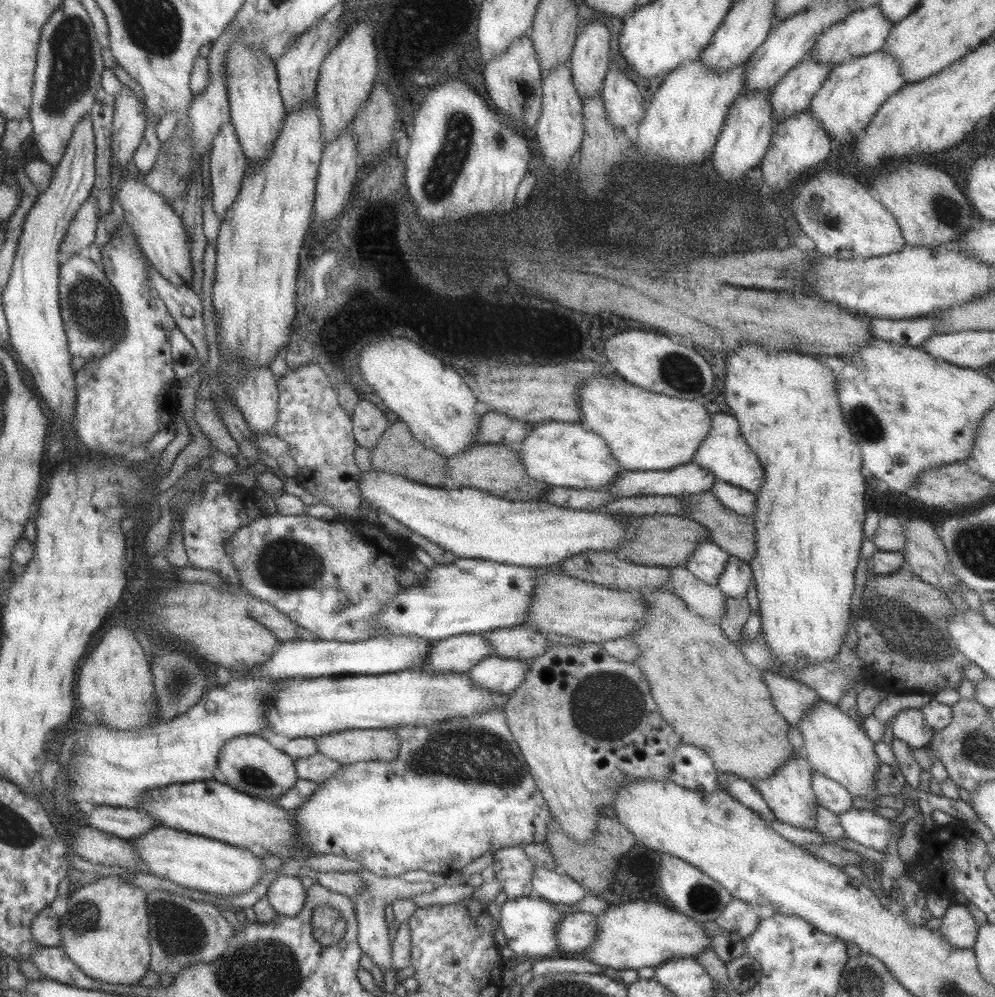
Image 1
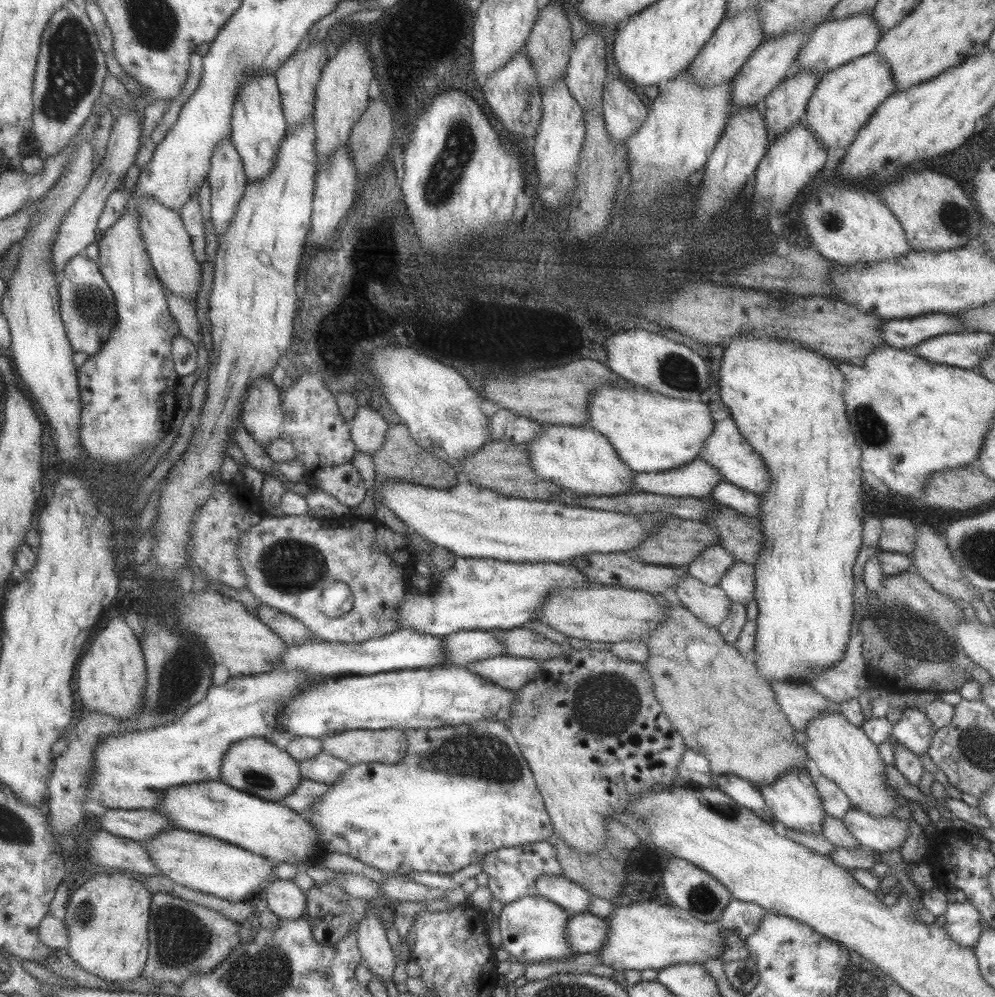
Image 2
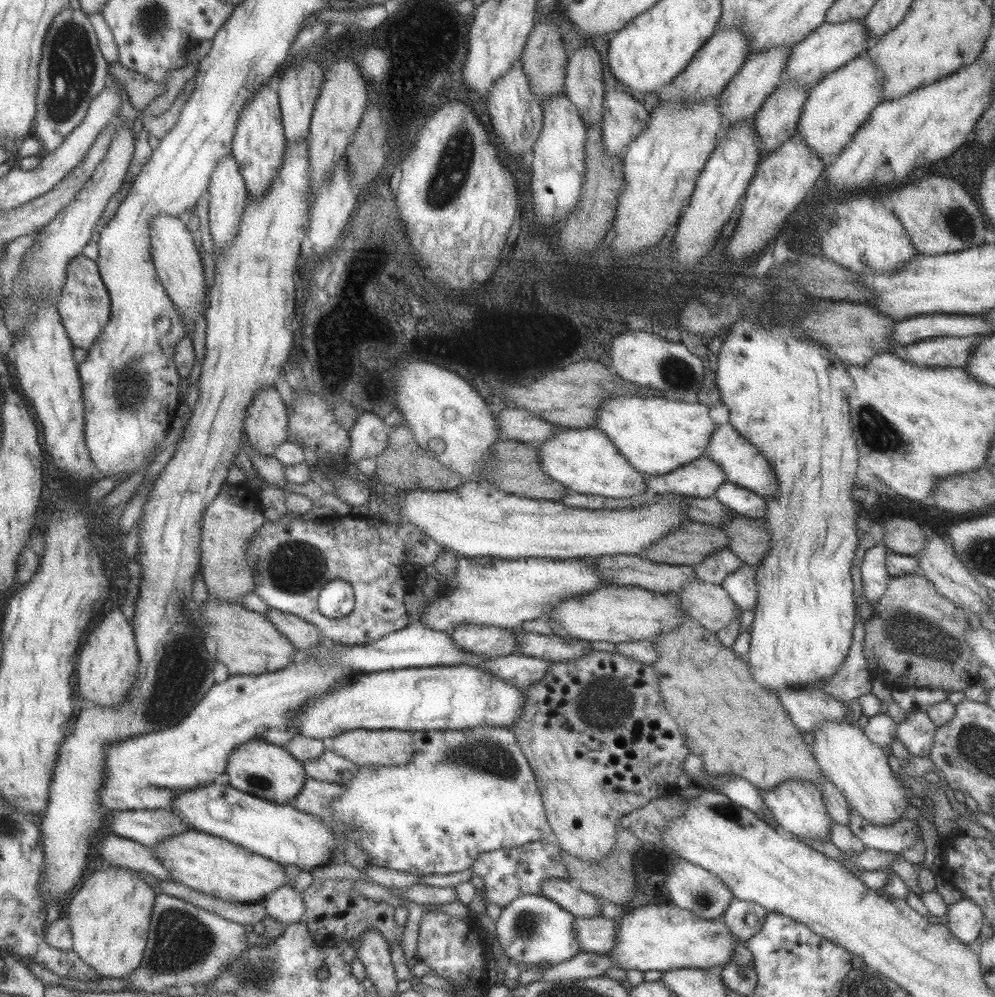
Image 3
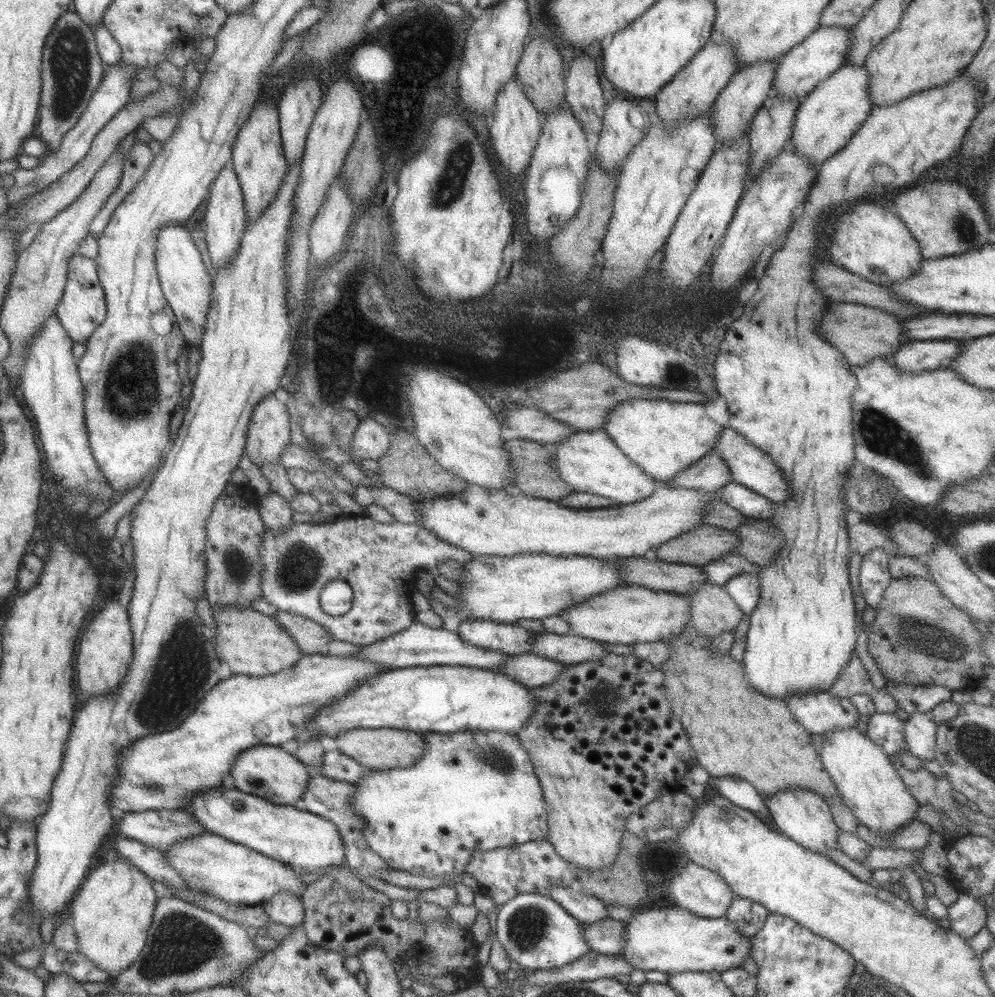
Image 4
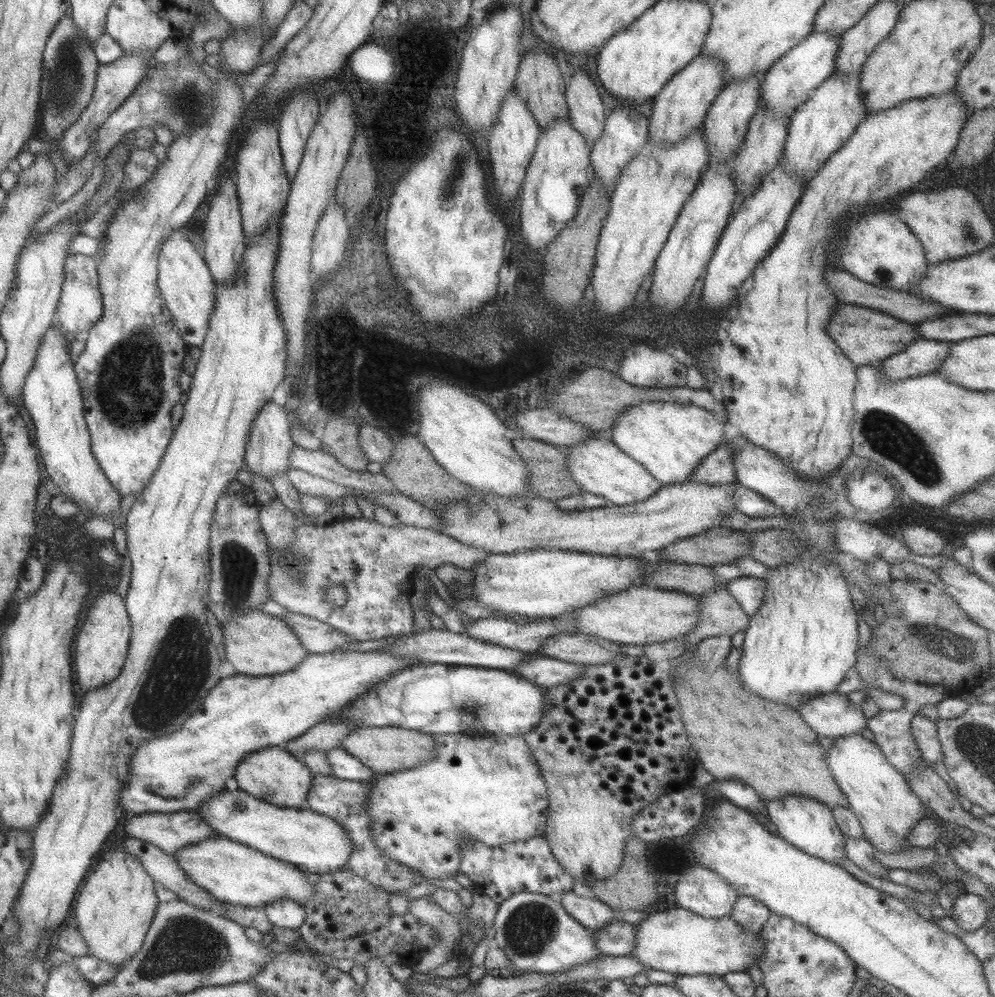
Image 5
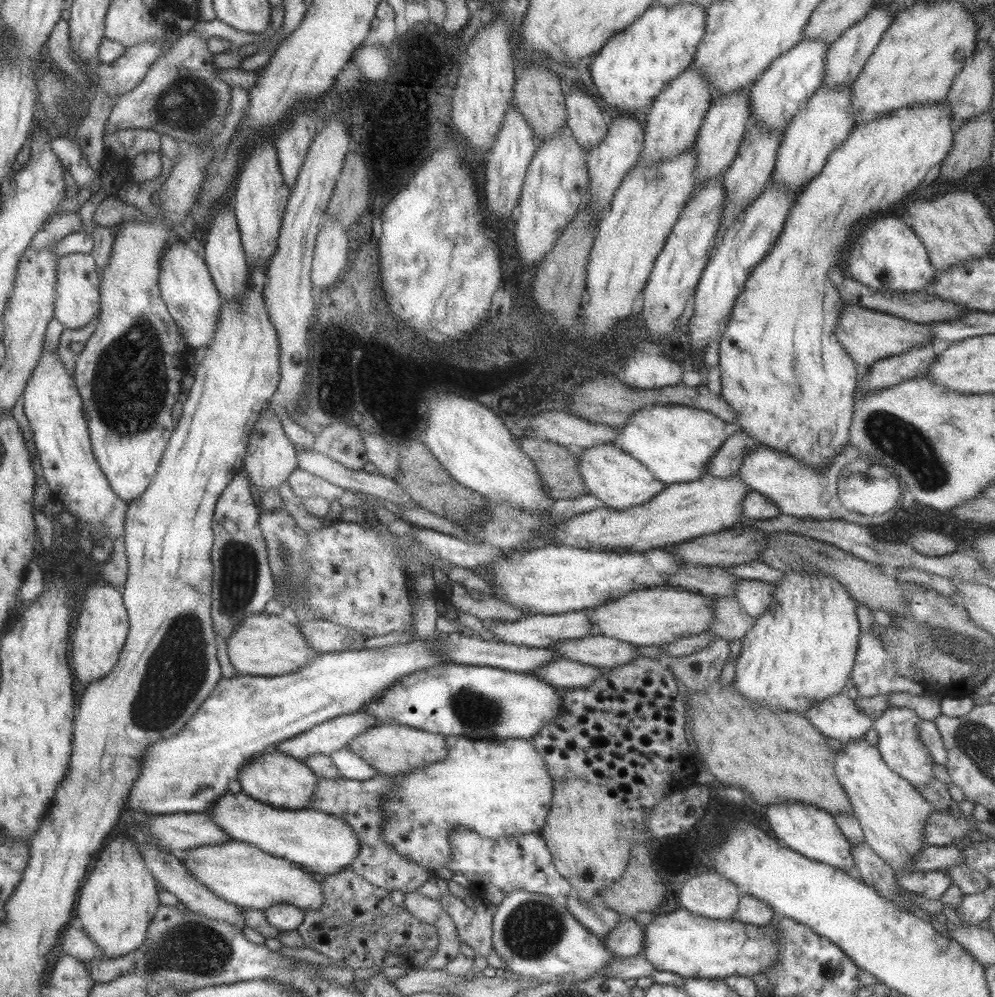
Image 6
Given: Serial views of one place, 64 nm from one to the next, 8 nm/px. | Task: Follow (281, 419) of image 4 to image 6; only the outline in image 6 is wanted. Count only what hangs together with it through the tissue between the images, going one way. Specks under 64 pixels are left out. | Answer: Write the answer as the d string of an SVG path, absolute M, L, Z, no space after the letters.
M268 412L254 423L254 428L249 433L242 467L250 478L253 490L264 492L264 490L277 489L282 482L288 480L288 476L297 468L297 458L297 452L292 442L283 434L278 418L272 412Z

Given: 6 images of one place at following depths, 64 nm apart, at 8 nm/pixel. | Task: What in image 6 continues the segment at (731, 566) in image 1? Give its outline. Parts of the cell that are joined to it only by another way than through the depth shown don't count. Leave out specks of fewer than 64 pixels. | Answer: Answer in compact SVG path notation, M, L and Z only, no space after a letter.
M743 580L737 583L735 598L740 607L754 619L761 616L768 608L774 586L761 580Z

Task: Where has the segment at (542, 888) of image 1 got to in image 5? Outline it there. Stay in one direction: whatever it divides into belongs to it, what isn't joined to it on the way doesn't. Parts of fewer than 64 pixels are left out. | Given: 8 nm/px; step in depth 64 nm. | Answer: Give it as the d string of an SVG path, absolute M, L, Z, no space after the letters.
M572 891L564 892L559 902L581 926L595 932L616 918L616 914L599 899L578 896Z

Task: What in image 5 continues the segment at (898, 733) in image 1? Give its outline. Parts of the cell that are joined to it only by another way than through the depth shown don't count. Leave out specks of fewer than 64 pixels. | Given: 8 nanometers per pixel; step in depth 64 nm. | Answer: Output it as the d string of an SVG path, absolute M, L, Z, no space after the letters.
M919 714L911 719L911 736L915 746L919 748L919 756L930 763L942 762L943 754L936 732L936 722Z

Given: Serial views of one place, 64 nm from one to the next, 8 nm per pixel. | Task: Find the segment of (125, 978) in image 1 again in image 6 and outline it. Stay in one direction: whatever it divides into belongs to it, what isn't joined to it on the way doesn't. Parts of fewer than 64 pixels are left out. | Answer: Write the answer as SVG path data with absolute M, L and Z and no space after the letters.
M117 836L109 840L96 856L79 890L75 914L85 934L101 949L102 956L114 959L135 952L146 938L147 927L160 905L158 892L153 875L131 838Z

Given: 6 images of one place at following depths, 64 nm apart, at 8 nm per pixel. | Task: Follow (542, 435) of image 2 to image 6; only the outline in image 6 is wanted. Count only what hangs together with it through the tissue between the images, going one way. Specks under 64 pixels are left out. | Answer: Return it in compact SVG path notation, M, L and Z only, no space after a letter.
M599 444L579 452L578 471L589 494L601 500L605 507L623 510L651 500L666 485L657 480L637 459L615 444Z

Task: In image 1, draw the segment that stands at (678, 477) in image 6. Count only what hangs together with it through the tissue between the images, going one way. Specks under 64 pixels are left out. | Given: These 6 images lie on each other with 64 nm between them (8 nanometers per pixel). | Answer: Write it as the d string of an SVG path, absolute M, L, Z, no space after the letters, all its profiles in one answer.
M621 378L589 379L579 389L579 396L582 414L579 424L605 441L611 451L611 456L625 471L669 470L691 462L697 447L703 442L711 428L711 414L703 404L695 400L681 400L681 398L657 394L627 383Z

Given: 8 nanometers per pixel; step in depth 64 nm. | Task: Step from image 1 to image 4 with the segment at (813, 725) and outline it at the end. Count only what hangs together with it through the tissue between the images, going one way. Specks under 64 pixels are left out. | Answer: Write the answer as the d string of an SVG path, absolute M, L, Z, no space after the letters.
M855 727L829 731L821 737L823 742L817 754L823 763L823 770L831 778L843 804L851 809L856 820L864 824L869 832L886 838L896 834L913 819L919 804L907 792L899 774L891 766L892 762L877 744L860 734Z

